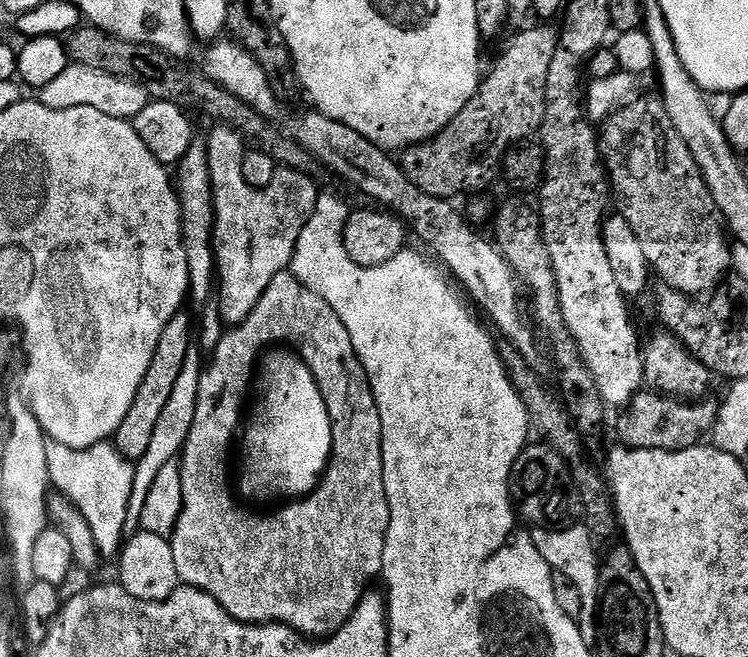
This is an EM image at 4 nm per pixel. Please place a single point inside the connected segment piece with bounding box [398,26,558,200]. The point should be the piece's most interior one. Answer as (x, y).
(466, 156)

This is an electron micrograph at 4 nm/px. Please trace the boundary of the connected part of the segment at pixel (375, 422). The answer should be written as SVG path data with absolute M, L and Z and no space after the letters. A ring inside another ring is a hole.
M291 270L287 272L280 272L278 274L278 278L274 278L270 285L267 286L266 292L262 294L262 298L258 298L258 304L254 306L254 310L238 325L229 327L227 331L225 331L223 337L221 338L220 342L218 342L218 346L216 346L216 350L214 350L213 354L207 359L206 365L203 367L203 372L201 374L201 382L198 386L198 400L197 400L197 410L195 411L194 415L194 424L190 429L189 437L186 438L185 446L183 451L180 453L178 457L178 463L181 470L181 484L182 484L182 508L181 508L181 516L177 520L177 526L173 530L172 535L170 537L170 543L172 545L172 549L174 550L174 566L178 569L178 578L180 579L181 585L187 586L189 588L197 588L198 590L202 590L206 594L210 594L215 598L218 603L222 607L224 607L235 620L241 620L243 624L285 624L288 628L293 628L294 631L300 633L301 636L305 638L327 638L332 635L332 633L337 632L339 628L345 624L346 621L350 618L350 614L354 614L354 610L358 605L360 605L360 599L364 596L366 589L369 587L368 580L372 580L381 575L384 570L384 543L386 542L386 534L388 533L388 527L390 526L390 506L388 505L388 499L386 498L386 482L384 481L384 463L382 462L382 418L381 414L378 413L378 406L376 405L376 399L374 398L374 394L372 393L372 387L370 386L370 382L366 378L366 370L362 366L362 362L358 358L358 354L354 350L354 342L350 342L350 334L346 334L346 326L342 326L342 322L338 318L338 314L335 313L333 309L318 294L315 294L312 290L306 290L306 286L302 286L298 282L298 278L291 272ZM272 345L276 346L291 346L291 349L296 352L298 357L306 362L306 366L311 372L314 374L314 378L318 382L318 390L322 390L322 398L326 402L327 413L330 414L330 422L331 422L331 430L332 430L332 456L328 460L328 466L324 469L324 475L314 492L309 492L307 496L303 498L297 498L291 502L285 503L283 505L284 508L281 512L276 512L273 516L259 516L256 512L247 512L246 509L243 508L245 505L243 503L236 504L237 497L234 495L232 497L232 492L228 489L228 451L232 448L232 439L237 439L238 433L241 431L242 428L242 416L240 420L240 411L244 408L244 395L248 392L248 383L252 380L252 372L253 376L260 358L260 353L263 353L268 347Z

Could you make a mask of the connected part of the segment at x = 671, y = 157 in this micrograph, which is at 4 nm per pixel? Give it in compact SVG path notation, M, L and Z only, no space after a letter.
M646 96L619 108L603 121L599 129L600 154L608 169L610 192L615 207L616 204L620 207L617 208L619 215L624 216L634 234L638 234L649 269L655 275L657 272L667 287L693 298L704 298L721 287L720 279L732 268L732 244L724 215L714 202L714 194L704 181L698 162L694 162L694 154L690 154L690 146L686 146L686 142L682 142L682 134L674 130L674 122L670 122L670 114L666 114L663 99Z

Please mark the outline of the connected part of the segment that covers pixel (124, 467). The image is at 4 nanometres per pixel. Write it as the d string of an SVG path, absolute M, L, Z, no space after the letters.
M47 439L45 446L51 487L59 495L71 500L72 505L82 514L82 518L90 522L90 531L94 533L94 542L101 557L119 557L126 540L123 527L127 507L130 505L131 490L134 487L133 461L126 459L112 442L74 449L62 446L62 442Z

